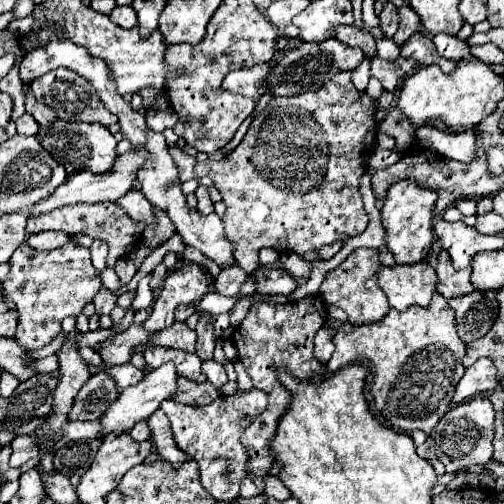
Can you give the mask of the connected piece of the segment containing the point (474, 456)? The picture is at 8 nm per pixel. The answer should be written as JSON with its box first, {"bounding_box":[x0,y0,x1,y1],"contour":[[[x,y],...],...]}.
{"bounding_box":[434,397,494,473],"contour":[[[476,397],[472,403],[452,405],[450,411],[436,423],[434,435],[438,445],[438,459],[446,465],[448,473],[466,469],[470,465],[486,465],[492,461],[492,437],[494,437],[494,407],[488,397]]]}

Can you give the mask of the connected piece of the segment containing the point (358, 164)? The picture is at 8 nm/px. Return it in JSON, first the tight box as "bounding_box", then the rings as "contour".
{"bounding_box":[168,71,376,273],"contour":[[[340,71],[338,75],[334,75],[328,83],[324,83],[324,87],[320,87],[318,91],[306,91],[302,95],[294,95],[294,97],[272,97],[270,103],[254,117],[246,137],[242,139],[242,143],[224,159],[220,161],[204,161],[204,163],[198,163],[194,157],[190,157],[188,153],[184,153],[180,147],[168,147],[176,167],[178,167],[178,177],[180,181],[188,181],[188,179],[200,179],[204,175],[212,177],[214,185],[218,187],[218,191],[222,193],[222,201],[226,203],[226,215],[224,215],[224,225],[226,225],[226,235],[228,239],[234,243],[234,257],[238,259],[238,265],[246,271],[246,273],[252,273],[256,267],[258,267],[258,251],[262,247],[272,247],[276,251],[294,251],[294,253],[306,253],[306,251],[316,251],[320,249],[322,245],[330,245],[334,243],[336,239],[346,239],[346,237],[352,237],[352,235],[360,235],[366,227],[368,227],[368,215],[364,211],[364,205],[362,205],[362,197],[358,193],[358,181],[360,177],[366,173],[368,169],[368,159],[370,159],[370,151],[372,151],[372,145],[376,145],[376,101],[372,97],[368,97],[364,91],[360,93],[352,79],[350,79],[350,73],[348,71]]]}

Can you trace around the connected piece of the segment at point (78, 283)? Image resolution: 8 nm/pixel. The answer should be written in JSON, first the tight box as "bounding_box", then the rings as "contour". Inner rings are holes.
{"bounding_box":[2,241,100,351],"contour":[[[68,241],[66,245],[52,249],[52,251],[38,251],[22,243],[10,257],[10,273],[6,281],[2,283],[2,289],[16,303],[16,311],[18,311],[16,339],[22,347],[32,351],[32,349],[42,349],[44,345],[48,345],[60,333],[64,317],[78,315],[84,309],[84,305],[94,299],[94,295],[100,289],[100,279],[98,279],[96,269],[90,263],[90,249],[78,245],[76,241]]]}

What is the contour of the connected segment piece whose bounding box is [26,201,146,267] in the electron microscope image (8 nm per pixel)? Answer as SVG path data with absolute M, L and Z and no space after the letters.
M96 203L96 205L70 205L70 207L60 207L60 209L54 209L50 213L44 213L40 217L30 217L28 219L28 225L26 225L26 231L28 233L42 233L42 231L64 231L64 233L70 233L70 235L88 235L88 237L94 237L94 239L102 239L108 243L110 251L108 251L108 257L106 257L106 265L108 267L114 267L114 263L118 259L124 259L132 253L132 249L138 245L138 241L142 239L142 231L144 231L144 223L138 223L134 219L130 219L128 215L124 215L124 211L120 207L116 207L116 203Z

